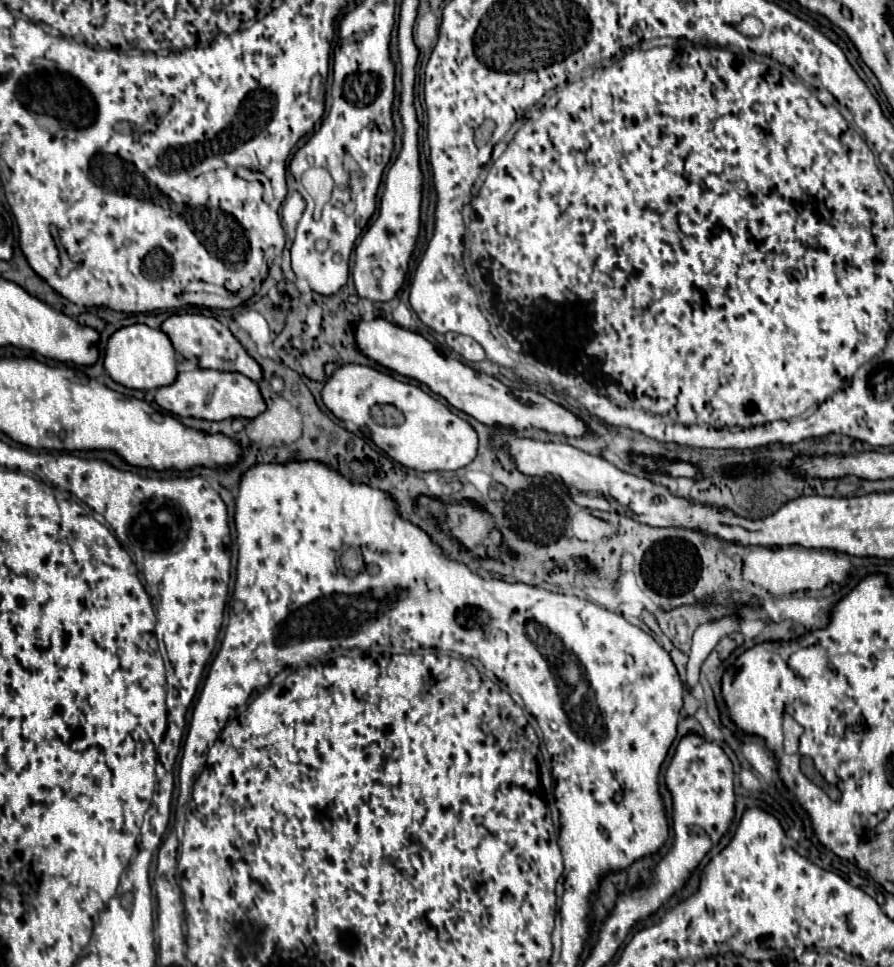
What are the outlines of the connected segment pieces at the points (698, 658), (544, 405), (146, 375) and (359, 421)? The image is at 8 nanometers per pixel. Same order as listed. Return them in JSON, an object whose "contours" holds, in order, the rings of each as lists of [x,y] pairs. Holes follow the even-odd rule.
{"contours":[[[[721,618],[717,622],[709,622],[697,628],[693,636],[693,644],[691,644],[689,664],[687,664],[687,680],[685,680],[687,690],[693,690],[693,686],[699,682],[697,678],[699,678],[701,664],[711,654],[711,650],[717,646],[717,642],[737,628],[739,628],[739,618]]],[[[375,318],[371,322],[361,320],[355,326],[355,340],[357,340],[359,350],[363,354],[367,354],[371,360],[379,362],[381,366],[385,366],[401,376],[427,384],[435,394],[443,396],[451,406],[477,418],[479,422],[483,422],[491,428],[511,428],[515,432],[521,432],[527,428],[537,428],[537,430],[545,430],[551,434],[563,434],[567,438],[583,438],[589,434],[589,426],[579,416],[575,416],[567,408],[547,400],[539,392],[533,392],[529,388],[517,392],[519,396],[529,398],[537,404],[535,408],[525,408],[515,398],[509,396],[509,388],[505,384],[501,384],[497,378],[481,374],[481,372],[477,374],[467,364],[439,354],[433,348],[433,344],[429,340],[425,340],[421,334],[409,332],[397,324],[387,322],[385,318]]],[[[133,324],[133,326],[117,330],[109,338],[107,352],[105,352],[105,370],[115,382],[119,382],[127,388],[157,390],[157,388],[173,384],[177,380],[175,348],[165,332],[153,330],[145,324]]],[[[345,364],[327,380],[323,388],[325,406],[343,422],[353,422],[365,432],[383,452],[387,452],[399,464],[429,472],[429,470],[457,470],[467,466],[477,454],[477,432],[473,426],[453,414],[445,404],[441,404],[431,394],[423,392],[419,386],[401,382],[391,374],[379,372],[371,366]],[[375,404],[395,404],[405,414],[405,424],[401,426],[379,426],[371,418],[371,406]]]]}

